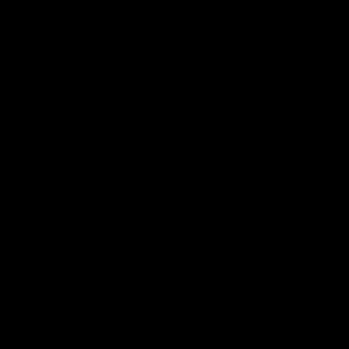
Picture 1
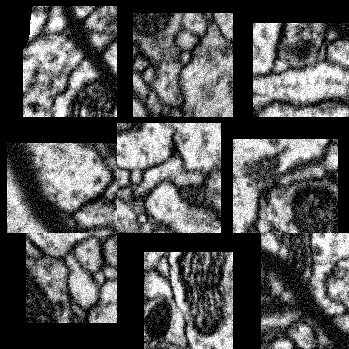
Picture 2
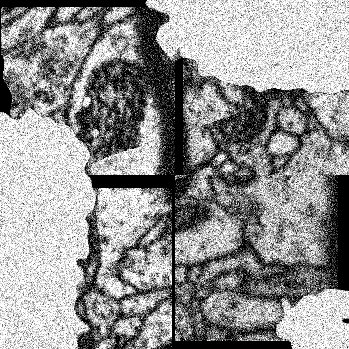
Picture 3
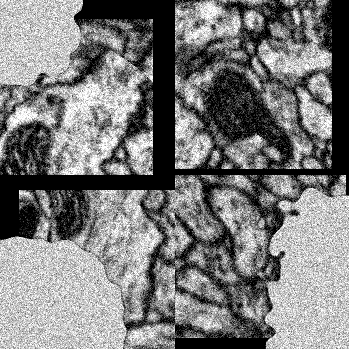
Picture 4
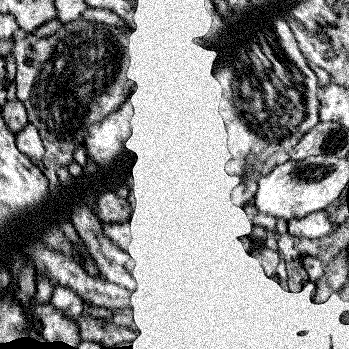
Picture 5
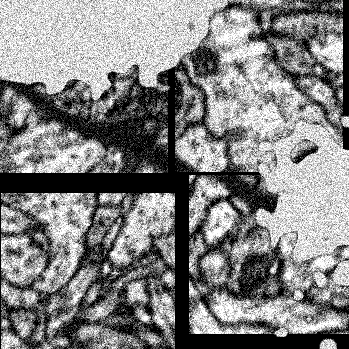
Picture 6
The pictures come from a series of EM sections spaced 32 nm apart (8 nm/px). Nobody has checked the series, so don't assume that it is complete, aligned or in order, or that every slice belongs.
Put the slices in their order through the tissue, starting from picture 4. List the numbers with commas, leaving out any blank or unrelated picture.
4, 2, 3, 5, 6

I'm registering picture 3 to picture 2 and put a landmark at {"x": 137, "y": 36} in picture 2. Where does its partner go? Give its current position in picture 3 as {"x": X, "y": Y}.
{"x": 227, "y": 144}

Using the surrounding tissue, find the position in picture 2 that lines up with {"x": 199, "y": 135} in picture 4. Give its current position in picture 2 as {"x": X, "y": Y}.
{"x": 96, "y": 169}

